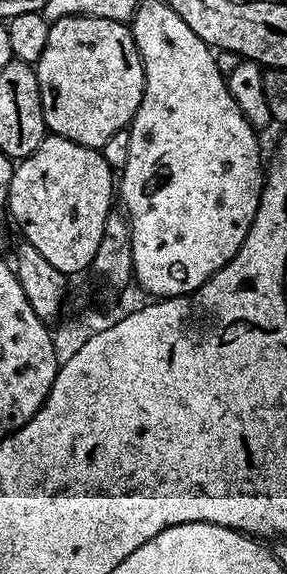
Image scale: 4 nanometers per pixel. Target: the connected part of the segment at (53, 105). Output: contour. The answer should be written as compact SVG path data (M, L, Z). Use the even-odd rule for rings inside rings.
M66 16L54 21L49 30L49 42L45 42L45 54L41 54L41 58L38 64L34 65L34 69L39 79L41 106L43 107L43 117L47 123L48 133L61 138L69 138L81 146L103 149L105 142L109 142L109 138L113 138L113 134L124 131L130 125L131 119L137 114L137 106L141 106L141 98L143 97L143 63L139 57L135 40L131 37L131 29L122 20L110 20L100 16Z

